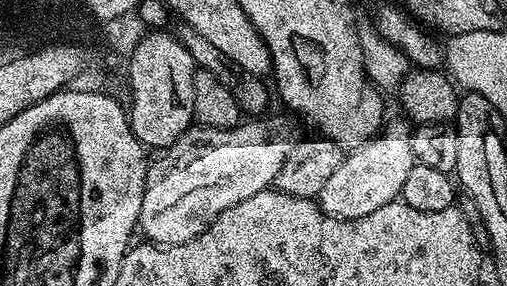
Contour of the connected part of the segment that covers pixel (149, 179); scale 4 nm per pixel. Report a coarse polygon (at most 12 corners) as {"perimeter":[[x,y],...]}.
{"perimeter":[[285,121],[190,127],[148,166],[146,242],[187,243],[270,188]]}

